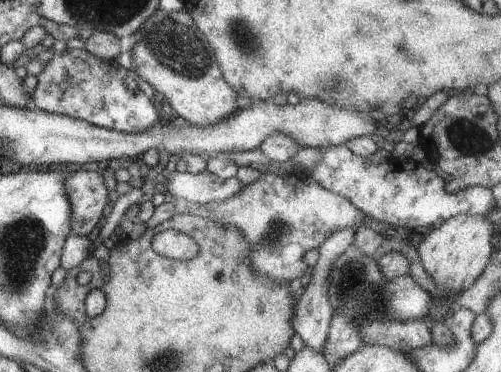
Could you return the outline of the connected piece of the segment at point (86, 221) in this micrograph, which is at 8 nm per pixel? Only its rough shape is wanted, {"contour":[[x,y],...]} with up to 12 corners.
{"contour":[[101,170],[69,173],[70,231],[88,237],[111,204]]}

